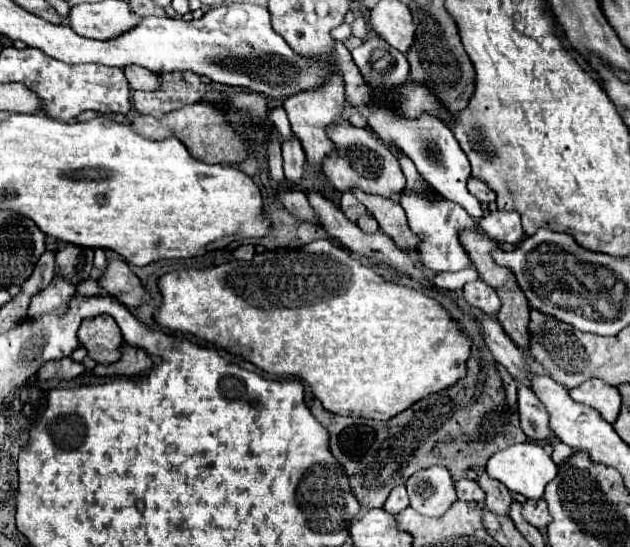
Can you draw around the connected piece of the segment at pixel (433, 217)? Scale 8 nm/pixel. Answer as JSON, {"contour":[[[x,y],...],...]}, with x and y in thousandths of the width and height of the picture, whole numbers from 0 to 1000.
{"contour":[[[633,282],[633,300],[637,300],[637,311],[640,311],[643,325],[646,325],[646,340],[637,351],[637,358],[633,358],[633,373],[646,388],[649,413],[659,420],[659,428],[668,431],[665,464],[668,464],[671,483],[678,490],[690,494],[690,497],[703,497],[703,494],[719,494],[722,497],[722,494],[732,494],[732,490],[748,486],[748,475],[738,464],[735,450],[729,446],[725,428],[735,417],[751,417],[754,413],[754,402],[738,388],[738,380],[732,380],[729,373],[703,362],[694,351],[662,351],[656,340],[668,329],[668,322],[665,322],[659,300],[646,285],[640,285],[640,282]]]}

